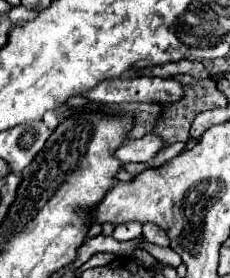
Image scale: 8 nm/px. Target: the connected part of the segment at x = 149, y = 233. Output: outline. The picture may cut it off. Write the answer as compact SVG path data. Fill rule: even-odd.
M144 224L144 238L150 244L158 244L158 246L168 246L170 244L166 232L162 228L158 228L156 224Z

